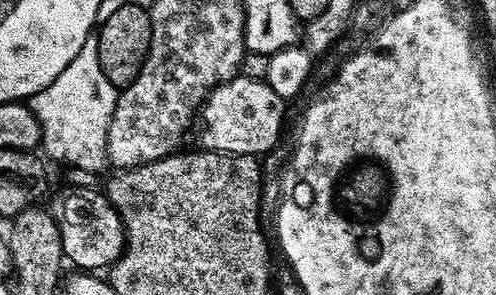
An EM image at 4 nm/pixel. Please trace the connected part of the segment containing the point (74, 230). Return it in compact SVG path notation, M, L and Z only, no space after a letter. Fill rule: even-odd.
M76 188L61 200L50 204L50 211L60 231L60 241L67 263L77 264L80 270L107 269L124 253L124 223L118 210L103 191Z

